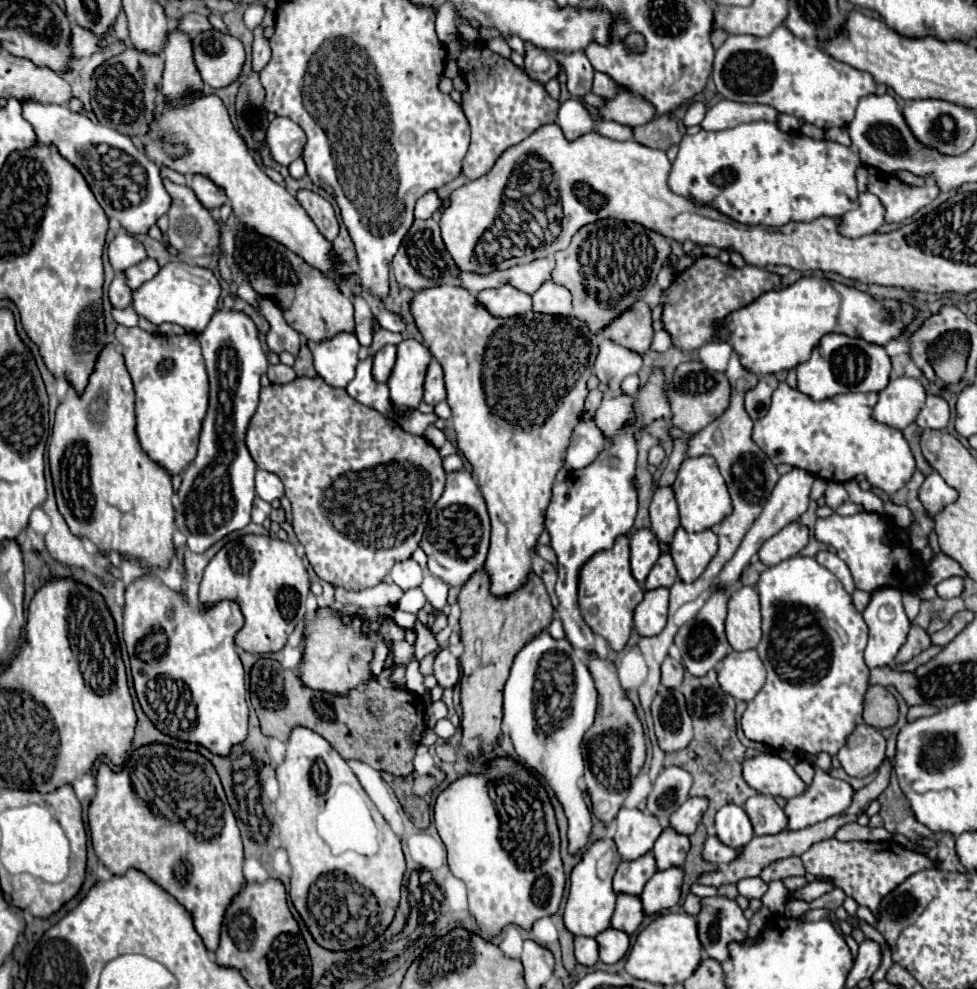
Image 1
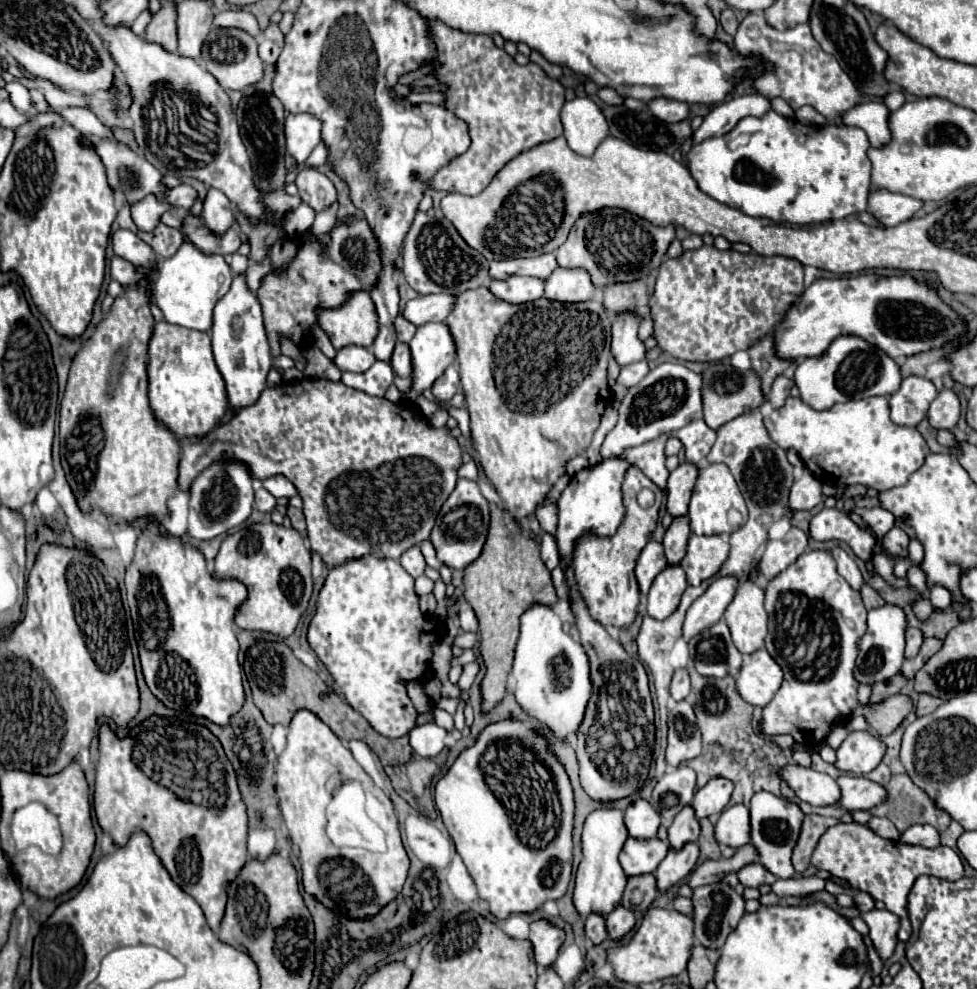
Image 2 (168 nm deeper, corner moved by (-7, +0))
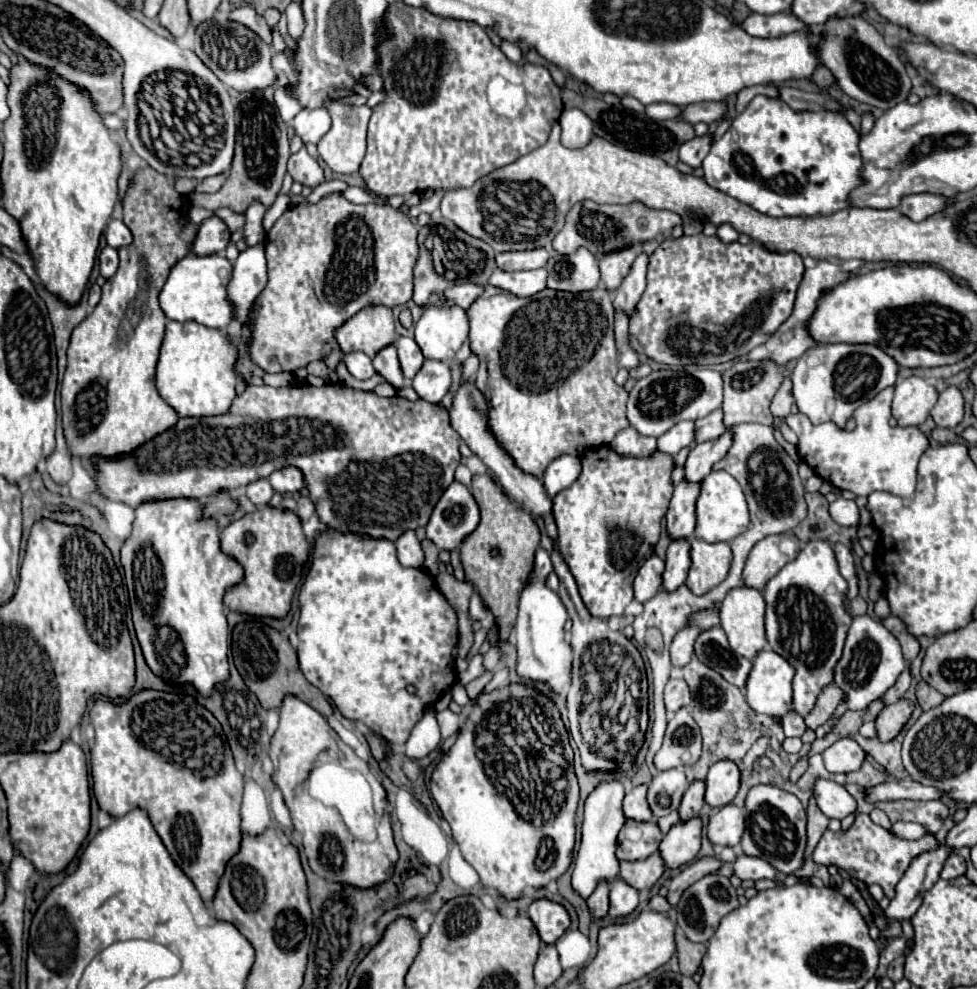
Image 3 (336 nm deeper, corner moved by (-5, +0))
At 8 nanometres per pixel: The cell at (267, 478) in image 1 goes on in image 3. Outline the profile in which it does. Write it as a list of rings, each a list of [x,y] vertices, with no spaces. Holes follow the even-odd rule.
[[[287,466],[287,468],[275,470],[269,476],[269,482],[271,482],[273,490],[277,490],[281,494],[285,494],[285,492],[299,492],[305,486],[301,470],[297,470],[295,466]]]

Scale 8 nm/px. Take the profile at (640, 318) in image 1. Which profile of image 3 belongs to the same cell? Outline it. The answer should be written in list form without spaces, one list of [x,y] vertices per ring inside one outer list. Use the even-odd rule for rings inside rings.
[[[625,246],[625,250],[613,250],[613,254],[601,254],[599,258],[601,280],[609,290],[619,288],[621,280],[629,274],[637,254],[639,254],[637,246]]]

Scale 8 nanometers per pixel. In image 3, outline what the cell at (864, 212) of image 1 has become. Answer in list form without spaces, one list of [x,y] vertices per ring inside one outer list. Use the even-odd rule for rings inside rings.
[[[913,194],[901,200],[899,210],[915,222],[923,222],[925,218],[945,210],[947,204],[949,204],[949,198],[939,194]]]

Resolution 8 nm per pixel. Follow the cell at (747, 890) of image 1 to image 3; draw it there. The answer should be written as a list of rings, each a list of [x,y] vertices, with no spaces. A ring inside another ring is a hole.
[[[739,856],[733,864],[735,876],[739,876],[741,880],[759,880],[759,878],[769,878],[773,880],[777,870],[773,866],[769,866],[769,862],[761,860],[761,858],[753,858],[753,856]]]

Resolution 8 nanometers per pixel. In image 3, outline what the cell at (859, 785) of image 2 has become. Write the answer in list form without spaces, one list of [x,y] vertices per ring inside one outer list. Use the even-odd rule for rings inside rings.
[[[913,778],[903,780],[887,780],[883,784],[877,784],[873,788],[867,788],[867,800],[879,802],[879,800],[939,800],[945,796],[943,790],[937,790],[935,786],[925,786]]]

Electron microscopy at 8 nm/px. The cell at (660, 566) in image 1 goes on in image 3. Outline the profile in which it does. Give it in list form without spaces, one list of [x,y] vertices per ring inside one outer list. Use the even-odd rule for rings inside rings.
[[[681,480],[675,486],[669,512],[667,512],[667,532],[671,538],[691,538],[695,528],[695,502],[701,484]]]

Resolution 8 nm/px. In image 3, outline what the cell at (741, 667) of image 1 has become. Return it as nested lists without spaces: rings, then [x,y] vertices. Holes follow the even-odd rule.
[[[765,648],[753,660],[753,670],[749,674],[745,696],[755,712],[769,716],[783,716],[791,710],[791,682],[793,666],[781,658],[777,652]]]

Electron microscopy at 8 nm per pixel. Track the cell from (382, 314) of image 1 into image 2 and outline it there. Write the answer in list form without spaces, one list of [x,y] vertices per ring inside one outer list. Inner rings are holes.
[[[429,294],[429,296],[421,296],[415,300],[409,300],[405,304],[405,308],[401,310],[403,318],[407,318],[407,322],[411,322],[413,326],[423,326],[427,322],[441,322],[447,318],[447,314],[453,308],[453,296],[447,294]]]

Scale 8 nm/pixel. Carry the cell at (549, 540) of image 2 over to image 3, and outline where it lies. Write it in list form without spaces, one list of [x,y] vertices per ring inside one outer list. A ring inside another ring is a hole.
[[[537,548],[533,570],[527,578],[527,584],[521,592],[519,600],[519,614],[515,622],[515,638],[517,638],[517,672],[527,680],[547,682],[559,694],[567,692],[571,682],[569,666],[571,666],[571,646],[565,642],[563,626],[567,622],[567,610],[557,592],[553,592],[545,582],[547,576],[553,572],[553,564],[549,552],[545,548]]]

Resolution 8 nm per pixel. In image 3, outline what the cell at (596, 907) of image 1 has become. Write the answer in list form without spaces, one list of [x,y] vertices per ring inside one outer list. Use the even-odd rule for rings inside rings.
[[[611,778],[611,780],[599,782],[585,800],[583,836],[581,836],[581,846],[579,846],[575,868],[573,868],[573,888],[583,898],[589,898],[601,880],[611,882],[619,874],[619,860],[615,858],[615,848],[617,848],[617,834],[625,824],[625,816],[621,810],[623,794],[625,794],[623,782],[619,778]]]

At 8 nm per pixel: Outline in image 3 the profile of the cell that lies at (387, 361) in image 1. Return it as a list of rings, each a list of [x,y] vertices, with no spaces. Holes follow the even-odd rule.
[[[399,336],[395,342],[395,348],[399,352],[399,362],[401,362],[403,374],[407,380],[411,380],[425,362],[421,348],[417,346],[417,342],[411,336]]]

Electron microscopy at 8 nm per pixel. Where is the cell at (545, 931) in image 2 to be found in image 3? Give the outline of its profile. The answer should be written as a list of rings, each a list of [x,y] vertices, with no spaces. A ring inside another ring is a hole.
[[[549,898],[533,900],[529,906],[529,916],[535,922],[535,928],[539,930],[539,936],[545,944],[553,944],[571,924],[569,912]]]

